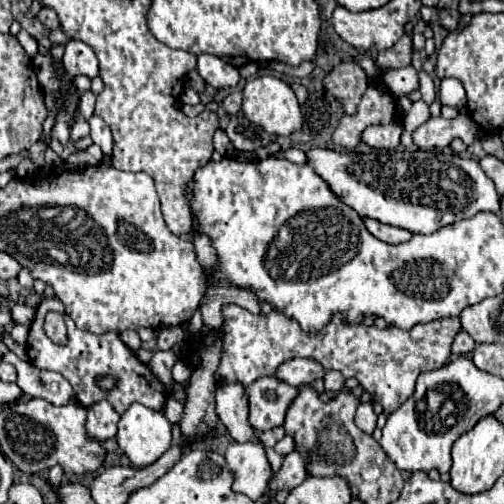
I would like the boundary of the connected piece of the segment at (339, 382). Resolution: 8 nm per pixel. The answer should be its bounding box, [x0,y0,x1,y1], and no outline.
[324,371,346,393]

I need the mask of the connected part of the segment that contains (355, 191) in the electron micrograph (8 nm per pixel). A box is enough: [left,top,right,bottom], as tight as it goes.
[308,149,500,233]

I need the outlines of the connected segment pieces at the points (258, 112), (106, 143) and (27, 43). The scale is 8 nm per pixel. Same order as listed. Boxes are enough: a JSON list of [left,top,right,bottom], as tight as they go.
[[242,75,302,135],[88,115,112,155],[18,31,38,59]]

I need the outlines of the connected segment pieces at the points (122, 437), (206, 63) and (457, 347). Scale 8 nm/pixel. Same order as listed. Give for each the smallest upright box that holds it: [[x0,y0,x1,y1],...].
[[116,403,172,467],[198,53,240,89],[452,331,476,355]]

